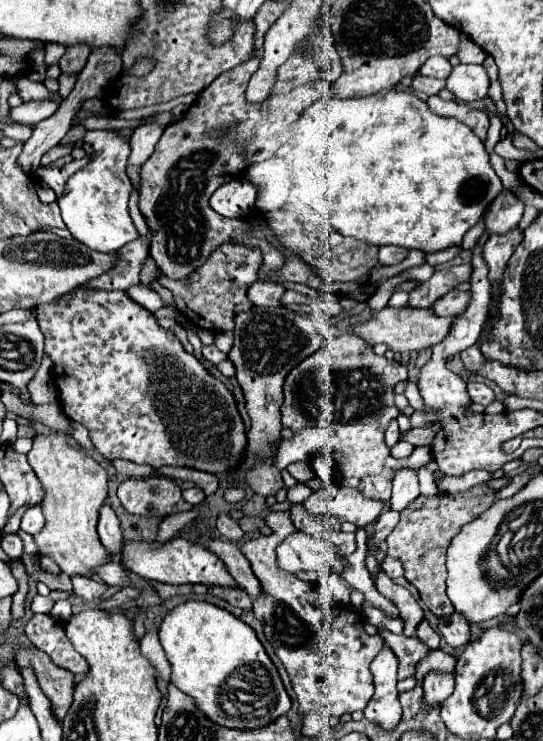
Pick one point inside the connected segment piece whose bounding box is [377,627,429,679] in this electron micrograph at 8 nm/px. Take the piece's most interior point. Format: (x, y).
(409, 650)

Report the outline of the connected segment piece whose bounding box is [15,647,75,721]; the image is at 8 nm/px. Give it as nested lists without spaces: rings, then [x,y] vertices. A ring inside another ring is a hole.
[[[21,647],[15,655],[15,661],[19,663],[19,667],[31,665],[35,669],[43,693],[49,697],[51,705],[55,707],[53,717],[57,721],[63,721],[73,699],[75,675],[71,675],[71,671],[57,667],[45,653],[41,653],[35,647]]]

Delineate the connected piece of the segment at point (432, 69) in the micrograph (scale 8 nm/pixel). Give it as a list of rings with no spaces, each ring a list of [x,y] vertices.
[[[435,55],[425,61],[425,65],[419,69],[419,73],[425,77],[433,77],[433,79],[447,79],[451,73],[451,63],[445,57]]]

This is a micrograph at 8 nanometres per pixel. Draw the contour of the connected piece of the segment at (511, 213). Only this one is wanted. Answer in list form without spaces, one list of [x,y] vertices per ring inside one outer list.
[[[501,193],[483,213],[485,231],[489,235],[503,235],[503,231],[511,231],[511,227],[517,227],[521,221],[523,209],[523,203],[519,203],[513,193]]]

